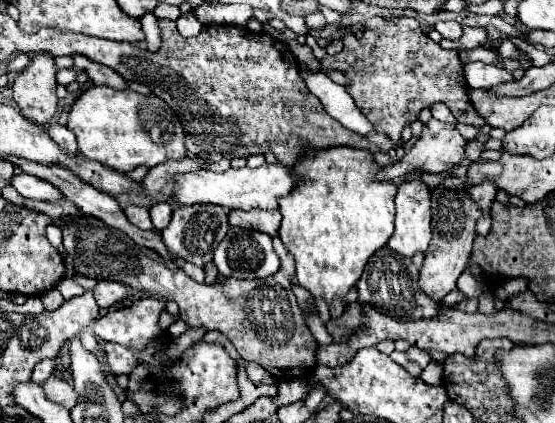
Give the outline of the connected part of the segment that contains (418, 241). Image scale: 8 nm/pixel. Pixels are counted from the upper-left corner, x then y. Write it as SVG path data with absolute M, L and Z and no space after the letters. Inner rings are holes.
M418 178L404 180L396 194L396 230L388 240L390 250L404 258L412 258L416 252L426 252L432 240L430 228L430 192Z

